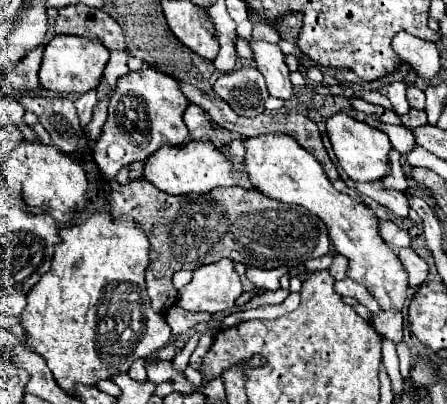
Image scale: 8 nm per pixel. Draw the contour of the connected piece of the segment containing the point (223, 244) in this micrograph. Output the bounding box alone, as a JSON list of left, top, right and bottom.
[108,178,330,316]

